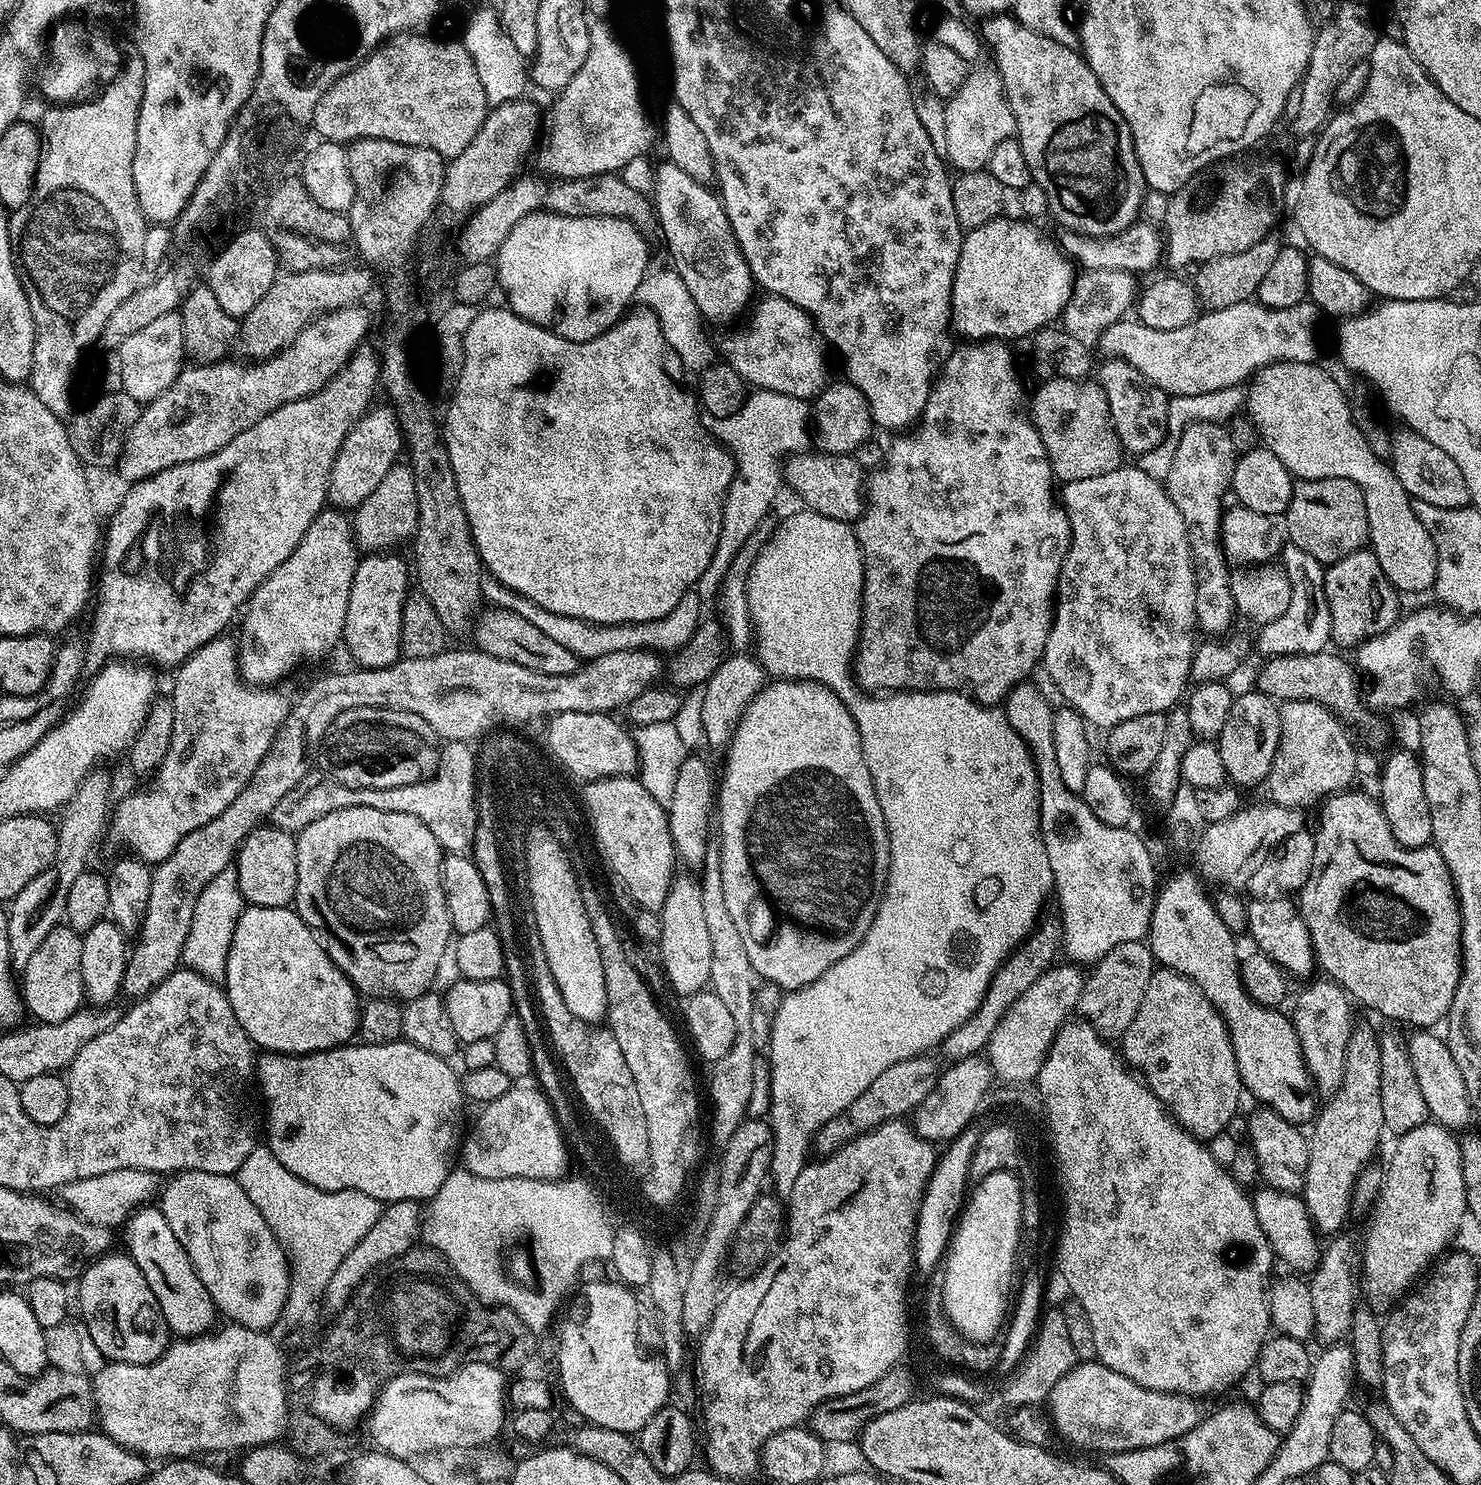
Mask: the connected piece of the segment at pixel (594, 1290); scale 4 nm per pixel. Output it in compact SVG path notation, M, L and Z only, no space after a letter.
M596 1280L593 1284L588 1284L584 1288L584 1317L581 1320L572 1320L560 1332L560 1388L564 1391L567 1407L572 1408L578 1414L582 1414L587 1423L597 1424L606 1430L618 1430L629 1434L639 1433L644 1424L660 1408L669 1403L668 1400L668 1375L670 1369L663 1359L647 1356L640 1349L640 1304L636 1301L637 1293L633 1289L620 1282L608 1280Z

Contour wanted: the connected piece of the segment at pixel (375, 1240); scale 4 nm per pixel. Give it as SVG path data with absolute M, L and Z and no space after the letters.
M396 1200L387 1203L381 1209L377 1222L374 1222L350 1254L332 1271L330 1280L324 1287L322 1304L325 1304L328 1309L334 1310L334 1312L341 1311L348 1304L348 1300L356 1288L368 1276L415 1245L421 1228L422 1208L417 1201Z

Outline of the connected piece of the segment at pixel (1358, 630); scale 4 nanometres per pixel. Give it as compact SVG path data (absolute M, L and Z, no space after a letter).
M1370 550L1346 554L1346 558L1327 565L1324 589L1326 602L1330 606L1333 645L1341 644L1349 650L1355 649L1362 642L1390 630L1401 619L1401 597L1396 587L1386 578L1386 574L1382 574L1382 566Z

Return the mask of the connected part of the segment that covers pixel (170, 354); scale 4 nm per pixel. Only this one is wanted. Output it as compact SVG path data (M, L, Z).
M179 311L162 314L147 326L142 326L131 338L126 338L119 348L122 358L122 386L141 406L158 398L178 378L181 368L185 367L184 339L182 338L182 318Z

